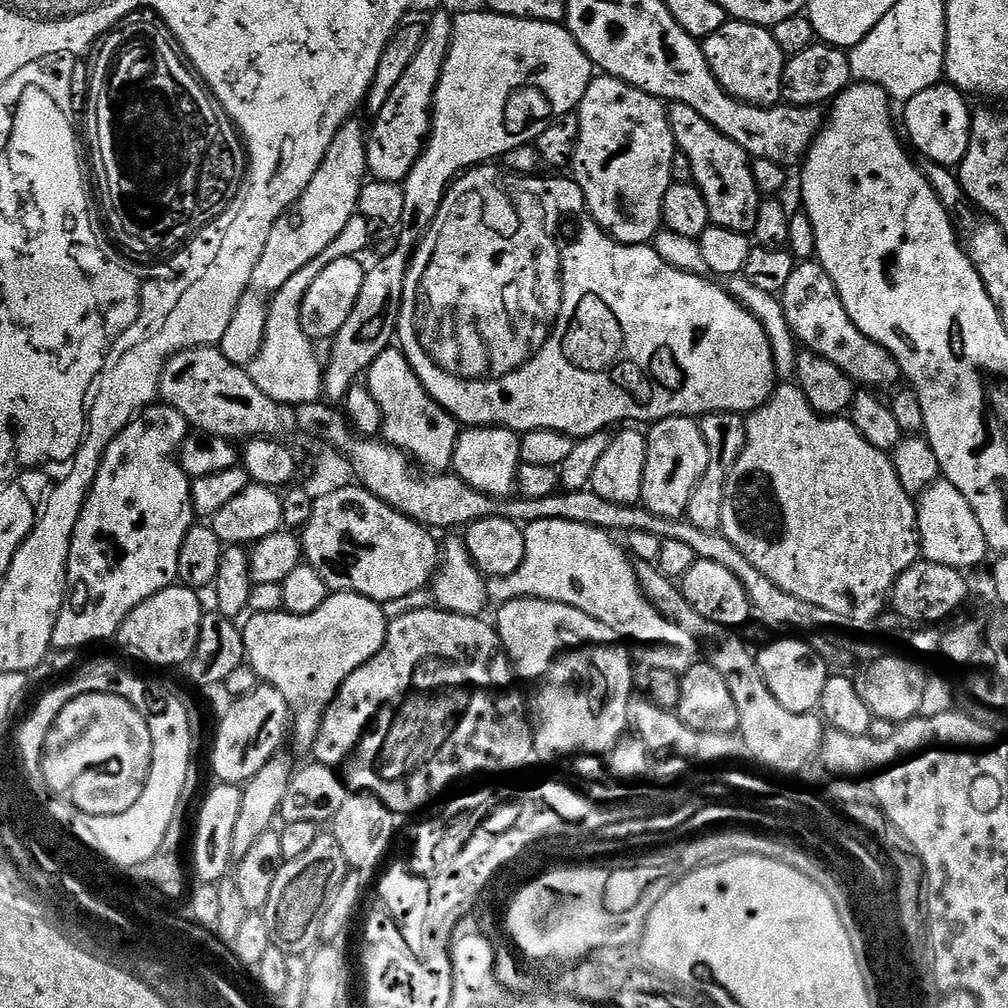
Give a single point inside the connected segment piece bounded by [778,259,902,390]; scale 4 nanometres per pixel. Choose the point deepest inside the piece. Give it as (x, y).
(817, 318)

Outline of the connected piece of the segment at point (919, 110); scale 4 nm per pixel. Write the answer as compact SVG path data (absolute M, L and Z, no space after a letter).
M941 82L930 86L930 90L922 90L922 94L914 94L903 105L904 128L908 131L907 139L912 139L911 147L921 152L925 161L940 164L943 168L955 169L966 158L966 150L970 146L970 130L972 129L973 109L968 108L965 93L959 88Z

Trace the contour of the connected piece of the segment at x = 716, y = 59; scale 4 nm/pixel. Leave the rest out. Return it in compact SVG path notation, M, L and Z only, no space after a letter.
M729 19L722 30L710 34L710 38L702 41L702 47L714 78L735 100L757 106L781 103L782 70L786 57L782 50L778 50L778 42L774 42L769 29Z

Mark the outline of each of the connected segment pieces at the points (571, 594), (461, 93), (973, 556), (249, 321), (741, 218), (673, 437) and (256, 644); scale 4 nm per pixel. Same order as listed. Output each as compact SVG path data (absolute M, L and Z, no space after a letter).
M539 520L524 528L526 558L509 576L487 581L488 598L499 606L511 600L549 600L574 606L598 622L606 622L617 636L640 644L640 660L648 670L683 674L698 662L702 648L682 626L672 624L646 598L629 553L601 528L565 520Z
M464 12L454 20L450 54L446 66L440 71L440 81L436 96L432 100L432 134L424 146L424 152L402 182L404 201L402 218L398 225L397 248L388 252L373 268L364 273L362 294L350 310L350 318L342 325L342 330L332 337L332 361L323 369L323 399L328 402L342 402L346 394L367 373L368 368L393 343L397 335L396 323L400 321L400 307L408 264L420 239L426 235L432 220L438 214L444 193L465 170L504 157L507 152L523 144L536 141L558 118L567 112L576 112L586 94L588 84L594 79L594 65L578 46L578 42L568 32L563 23L547 24L545 20L523 20L513 16L499 16L497 12Z
M936 480L918 497L916 527L920 529L923 559L930 562L942 562L942 566L969 570L990 556L988 539L986 534L982 534L982 526L978 526L978 518L970 502L966 502L962 490L958 490L958 486L949 480Z
M350 118L338 134L334 134L334 142L330 142L330 150L326 150L326 158L322 158L318 174L310 178L310 186L306 186L282 218L274 222L274 230L270 230L270 238L266 238L266 250L262 250L262 258L258 258L258 266L254 266L248 289L238 302L234 318L230 318L230 326L226 326L226 334L222 334L218 345L221 354L230 358L230 362L247 366L257 358L266 332L269 298L282 289L302 266L322 253L344 229L351 216L358 212L360 191L364 189L368 175L366 128L356 118Z
M673 103L667 105L667 110L677 149L690 158L693 181L698 190L702 190L702 198L706 198L706 210L710 210L712 223L726 230L751 234L754 222L758 222L758 206L762 197L754 182L748 152L742 150L738 142L726 138L722 130L710 126L710 122L706 122L698 110Z
M671 416L665 420L655 421L647 429L648 453L646 454L646 474L642 478L642 504L654 514L662 514L662 518L679 520L688 511L690 494L694 494L694 486L706 474L706 466L710 466L710 450L706 450L706 438L702 438L699 419L691 416Z
M333 591L314 610L314 614L295 616L283 610L274 614L252 614L249 620L242 624L244 634L244 654L247 663L254 669L256 676L265 684L274 686L274 690L284 695L289 706L294 706L294 715L290 720L290 744L305 754L311 753L316 735L320 729L320 723L324 712L328 709L328 703L335 698L342 682L354 674L354 670L361 668L386 642L389 619L384 614L384 609L376 601L359 596L357 592Z

